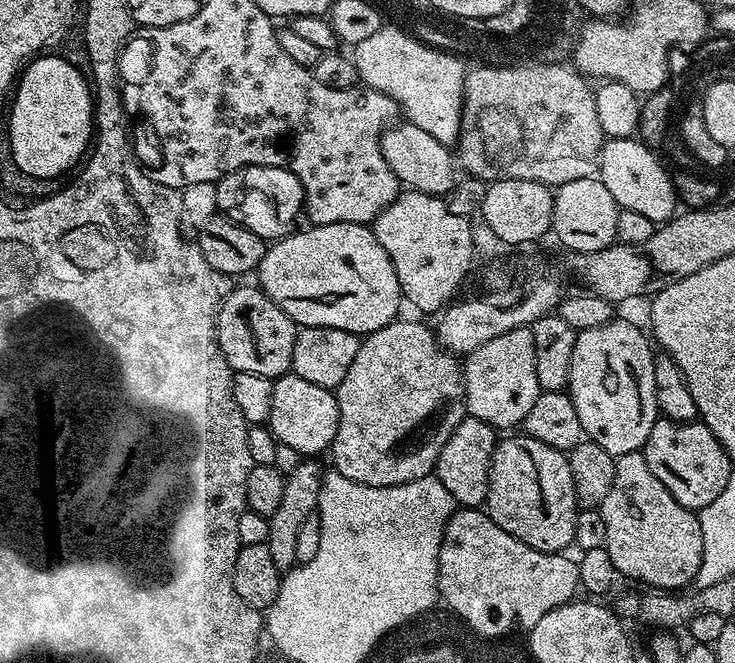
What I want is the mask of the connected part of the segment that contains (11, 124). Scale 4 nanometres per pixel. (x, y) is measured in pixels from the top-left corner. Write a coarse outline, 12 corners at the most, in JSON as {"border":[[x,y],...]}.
{"border":[[60,56],[21,71],[7,139],[28,172],[71,164],[94,128],[89,81]]}

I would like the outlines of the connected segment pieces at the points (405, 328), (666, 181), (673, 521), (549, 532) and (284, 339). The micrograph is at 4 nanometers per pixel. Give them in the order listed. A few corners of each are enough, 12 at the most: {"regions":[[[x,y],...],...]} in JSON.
{"regions":[[[397,318],[334,389],[331,467],[433,475],[466,415],[457,357]],[[639,138],[605,139],[598,178],[617,208],[659,226],[678,199]],[[643,451],[616,457],[599,506],[617,573],[684,590],[702,526]],[[501,439],[488,517],[534,550],[563,553],[578,505],[565,453]],[[258,286],[231,289],[216,341],[233,372],[289,375],[297,324]]]}

